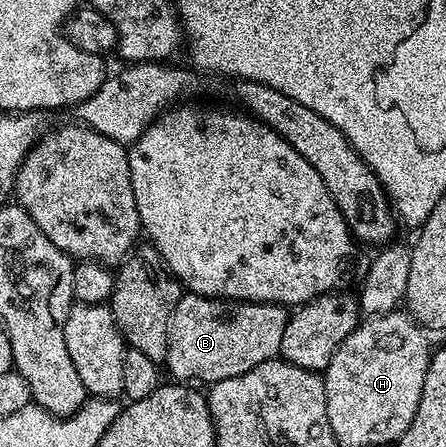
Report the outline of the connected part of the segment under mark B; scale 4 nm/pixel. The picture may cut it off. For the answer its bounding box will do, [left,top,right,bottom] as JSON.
[165,292,287,383]

